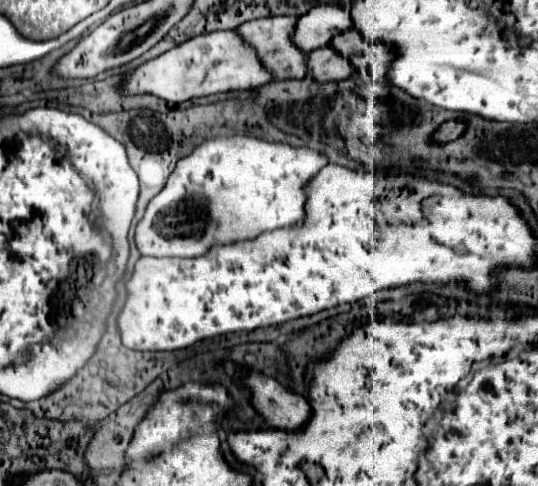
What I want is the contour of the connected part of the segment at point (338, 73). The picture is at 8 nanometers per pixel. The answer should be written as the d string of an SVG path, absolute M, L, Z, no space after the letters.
M329 46L311 50L307 54L307 66L309 66L309 76L317 82L345 80L353 72L349 62L345 62L345 58L337 58L337 54L329 50Z

